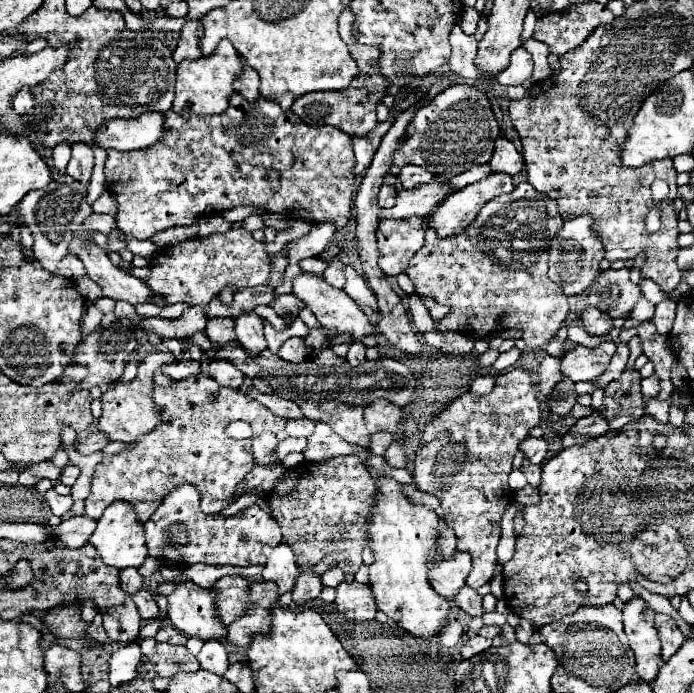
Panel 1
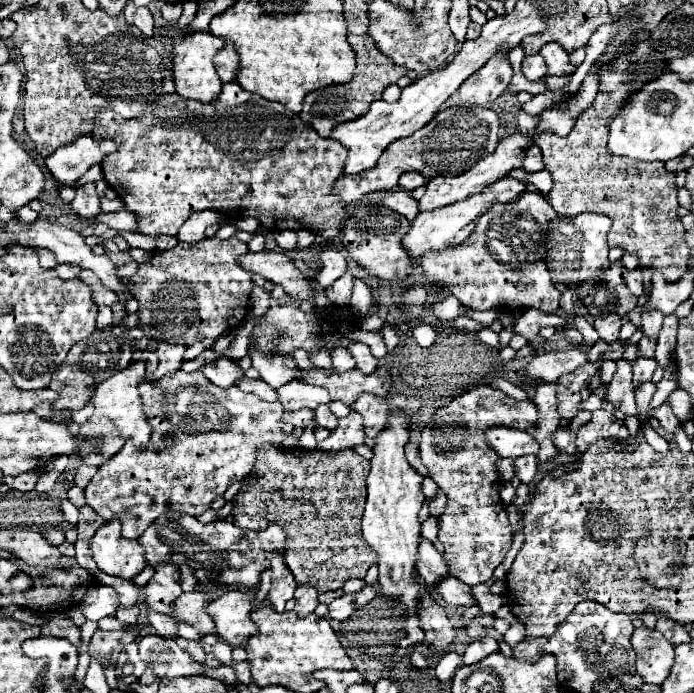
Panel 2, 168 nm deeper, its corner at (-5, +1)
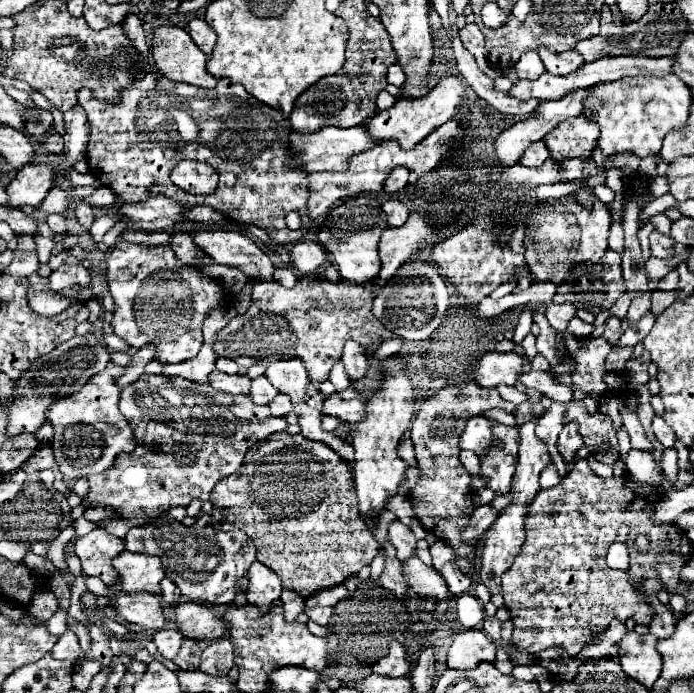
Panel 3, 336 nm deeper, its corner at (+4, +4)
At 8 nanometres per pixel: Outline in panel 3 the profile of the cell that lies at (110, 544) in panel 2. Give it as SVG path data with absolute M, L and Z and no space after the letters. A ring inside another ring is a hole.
M94 529L74 541L74 553L80 557L82 569L88 575L100 577L106 585L114 585L120 575L112 565L112 559L124 551L124 541L108 535L102 529Z

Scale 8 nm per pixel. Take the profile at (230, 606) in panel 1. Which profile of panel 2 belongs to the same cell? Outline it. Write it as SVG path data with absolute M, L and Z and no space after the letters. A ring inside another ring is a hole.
M201 590L181 594L181 596L175 600L173 618L175 618L177 622L185 622L185 624L193 626L201 636L213 634L215 624L213 624L211 616L205 612L209 600L211 600L209 592L201 592Z

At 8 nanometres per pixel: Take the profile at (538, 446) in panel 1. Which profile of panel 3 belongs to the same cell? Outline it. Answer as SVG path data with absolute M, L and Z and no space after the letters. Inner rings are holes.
M478 415L468 419L466 429L462 431L460 449L470 449L480 455L480 451L488 451L492 447L492 419L486 415Z

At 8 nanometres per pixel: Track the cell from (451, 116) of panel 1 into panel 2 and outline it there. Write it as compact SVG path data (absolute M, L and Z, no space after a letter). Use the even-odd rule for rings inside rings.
M463 106L463 108L451 108L439 112L427 126L417 130L415 134L395 140L387 150L383 152L381 160L363 174L343 176L335 182L335 196L343 200L343 204L351 204L359 200L361 196L375 192L375 190L391 190L397 186L397 180L403 172L419 172L425 178L437 178L437 176L459 176L463 170L469 170L479 158L493 154L499 142L499 120L497 114L489 108L479 106Z

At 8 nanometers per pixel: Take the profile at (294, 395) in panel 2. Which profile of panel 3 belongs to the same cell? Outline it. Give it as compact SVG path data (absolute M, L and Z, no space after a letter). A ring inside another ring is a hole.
M260 375L260 377L256 377L256 379L252 381L250 397L252 397L252 401L254 401L256 405L268 405L268 403L272 403L272 399L274 399L276 395L278 395L278 389L274 389L272 383L270 383L264 375Z

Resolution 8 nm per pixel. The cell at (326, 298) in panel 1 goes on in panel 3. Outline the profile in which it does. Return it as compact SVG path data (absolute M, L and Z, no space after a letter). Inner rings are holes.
M198 229L192 237L198 247L202 247L216 263L236 267L248 277L256 277L262 281L274 281L276 265L270 261L268 253L264 253L252 239L236 229Z

